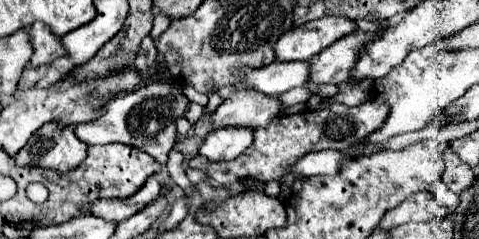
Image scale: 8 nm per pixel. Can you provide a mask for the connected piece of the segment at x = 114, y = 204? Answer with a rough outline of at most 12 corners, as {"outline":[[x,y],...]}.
{"outline":[[158,175],[128,199],[100,199],[88,205],[90,215],[124,221],[160,195]]}

